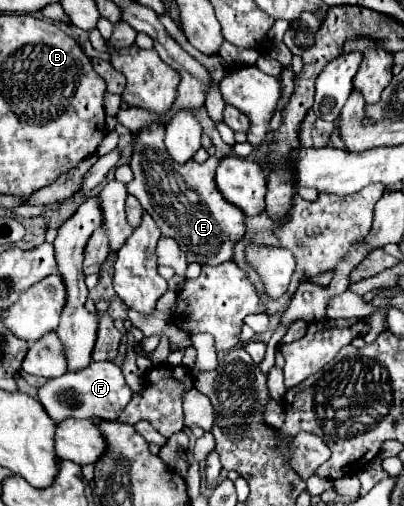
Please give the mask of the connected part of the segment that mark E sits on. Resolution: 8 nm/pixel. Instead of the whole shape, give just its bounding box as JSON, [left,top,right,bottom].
[127,123,245,265]

